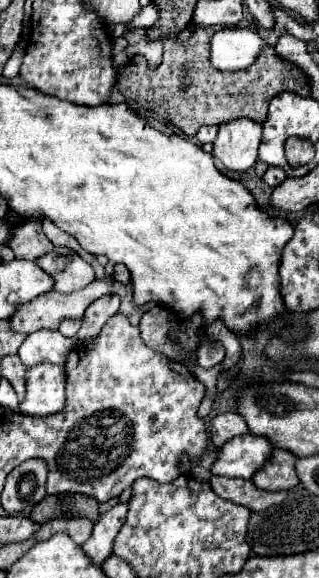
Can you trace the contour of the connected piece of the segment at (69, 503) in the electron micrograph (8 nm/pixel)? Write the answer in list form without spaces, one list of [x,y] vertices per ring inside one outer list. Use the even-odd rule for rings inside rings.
[[[83,494],[45,496],[45,500],[41,500],[41,504],[37,504],[31,510],[29,518],[37,524],[43,524],[47,520],[65,518],[65,516],[89,516],[93,522],[97,522],[97,518],[99,518],[97,500],[93,500],[91,496],[83,496]],[[87,504],[93,504],[95,508],[91,508]]]

